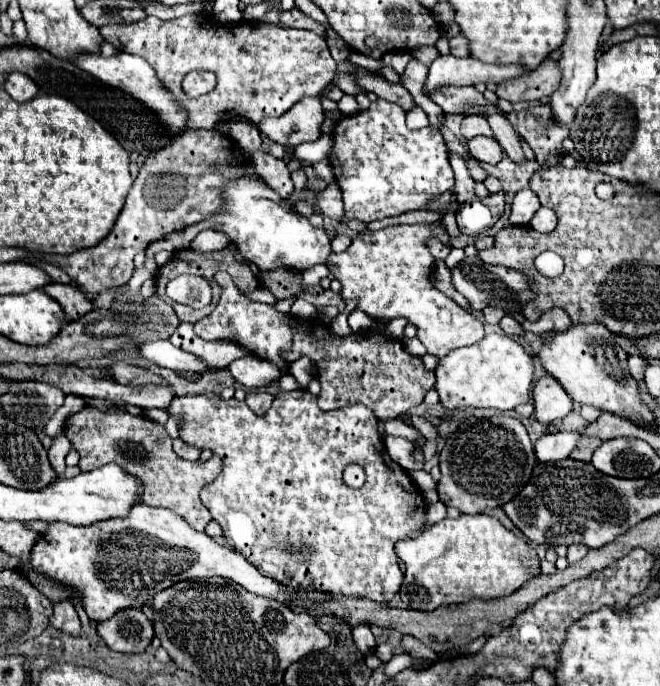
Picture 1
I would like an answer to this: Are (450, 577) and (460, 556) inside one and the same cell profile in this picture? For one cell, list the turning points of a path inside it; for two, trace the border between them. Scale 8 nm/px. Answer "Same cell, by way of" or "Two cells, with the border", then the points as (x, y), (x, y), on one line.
Same cell, by way of (449, 571)

